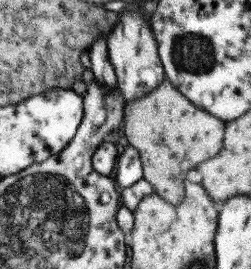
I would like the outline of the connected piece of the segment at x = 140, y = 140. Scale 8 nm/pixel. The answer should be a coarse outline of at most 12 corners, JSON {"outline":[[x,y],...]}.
{"outline":[[167,78],[124,108],[145,180],[175,206],[227,123]]}

